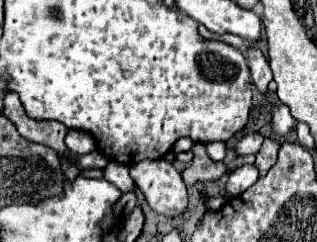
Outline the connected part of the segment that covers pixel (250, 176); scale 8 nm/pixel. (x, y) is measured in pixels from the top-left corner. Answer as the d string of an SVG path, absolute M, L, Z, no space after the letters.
M244 165L244 167L230 173L230 177L228 177L226 185L224 185L226 195L238 197L238 195L242 195L242 191L252 187L256 181L258 181L258 169L252 167L252 165Z

